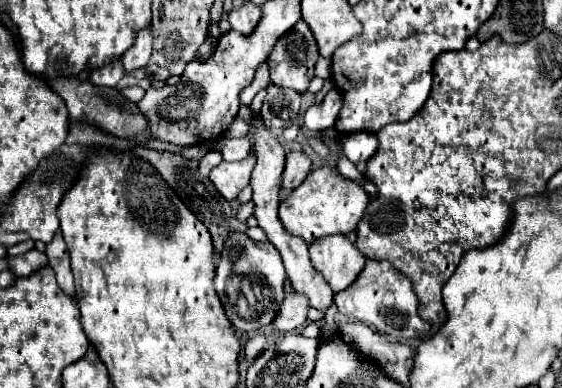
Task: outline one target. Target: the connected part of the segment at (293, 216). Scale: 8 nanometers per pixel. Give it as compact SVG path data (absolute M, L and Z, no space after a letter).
M319 167L311 171L307 179L281 201L279 221L289 235L301 237L303 241L307 241L307 245L311 245L311 241L317 241L327 235L347 235L349 231L355 231L367 203L369 195L357 181L345 179L333 167Z

